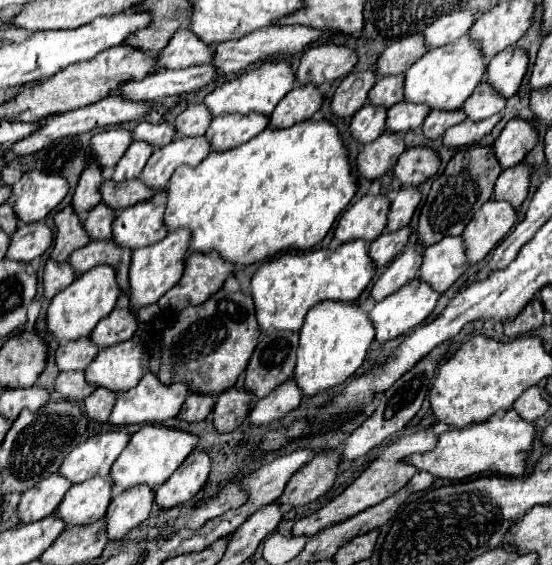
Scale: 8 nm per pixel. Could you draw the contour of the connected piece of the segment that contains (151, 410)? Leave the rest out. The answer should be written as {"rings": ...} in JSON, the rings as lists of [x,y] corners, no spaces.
{"rings":[[[144,355],[142,358],[144,375],[142,381],[134,387],[128,389],[126,393],[118,395],[116,405],[110,413],[108,423],[114,427],[126,427],[126,425],[138,425],[138,423],[148,423],[148,425],[160,425],[172,417],[178,415],[178,409],[182,407],[182,401],[186,399],[186,385],[162,385],[156,381],[156,377],[148,369],[149,357]]]}

